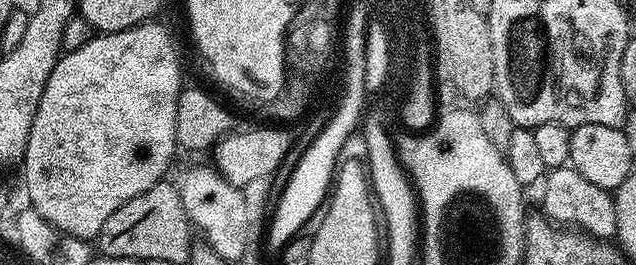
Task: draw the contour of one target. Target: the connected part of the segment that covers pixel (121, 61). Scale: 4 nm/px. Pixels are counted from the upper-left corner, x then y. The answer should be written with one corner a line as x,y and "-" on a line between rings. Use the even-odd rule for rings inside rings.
156,22
139,23
137,27
131,27
125,31
100,33
89,39
86,45
82,45
82,49
63,52
46,81
46,89
42,93
42,101
36,110
30,137
27,140
22,170
24,170
24,187
28,190
29,201
32,202
29,203
31,210
46,217
46,221
50,221
50,225
54,225
62,233
70,233
79,239
95,240
99,236
102,225
106,225
110,213
114,213
114,209
122,209
126,201
138,197
138,193
146,193
146,189
150,189
167,176
164,174
172,163
172,154
178,151
176,110
182,82
180,83
180,59
176,56
176,47
172,44
167,29

